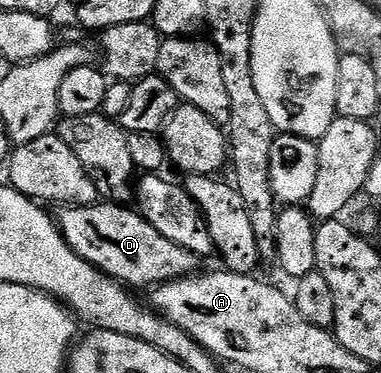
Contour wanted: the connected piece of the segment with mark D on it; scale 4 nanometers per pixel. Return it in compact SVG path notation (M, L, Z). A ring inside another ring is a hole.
M100 201L89 205L88 207L69 207L60 210L60 215L57 215L57 222L59 224L59 232L65 237L67 244L73 249L73 253L77 253L85 261L89 261L100 271L105 272L111 279L117 279L120 283L126 285L128 288L136 289L135 287L147 287L146 289L154 289L160 283L171 283L175 279L186 279L188 275L196 274L200 270L199 263L201 263L200 256L195 255L189 249L185 249L181 245L177 245L173 241L169 241L169 237L161 237L161 233L157 233L157 229L153 229L153 225L149 225L149 221L145 221L138 210L132 209L130 206L122 203L108 203Z

